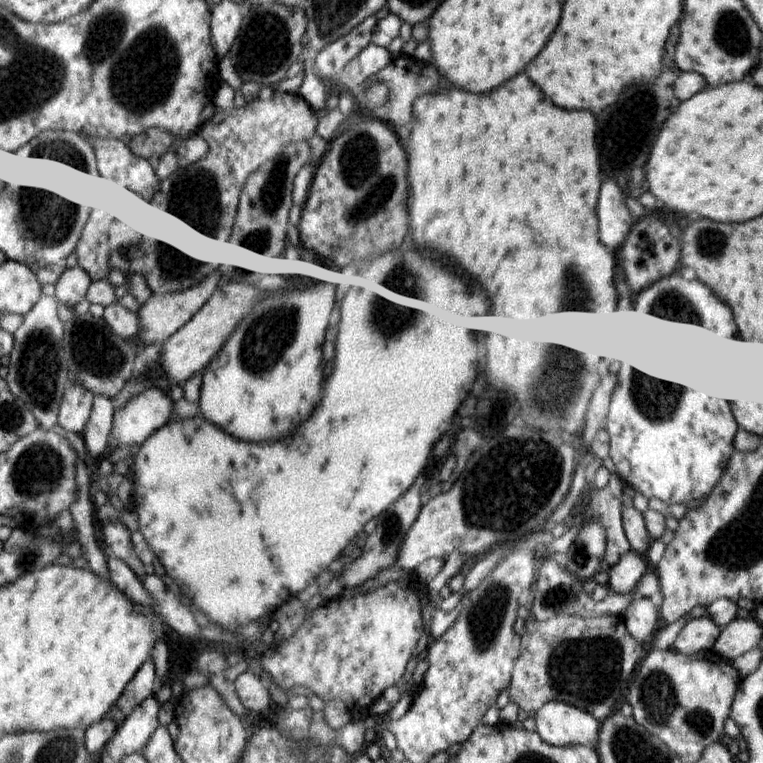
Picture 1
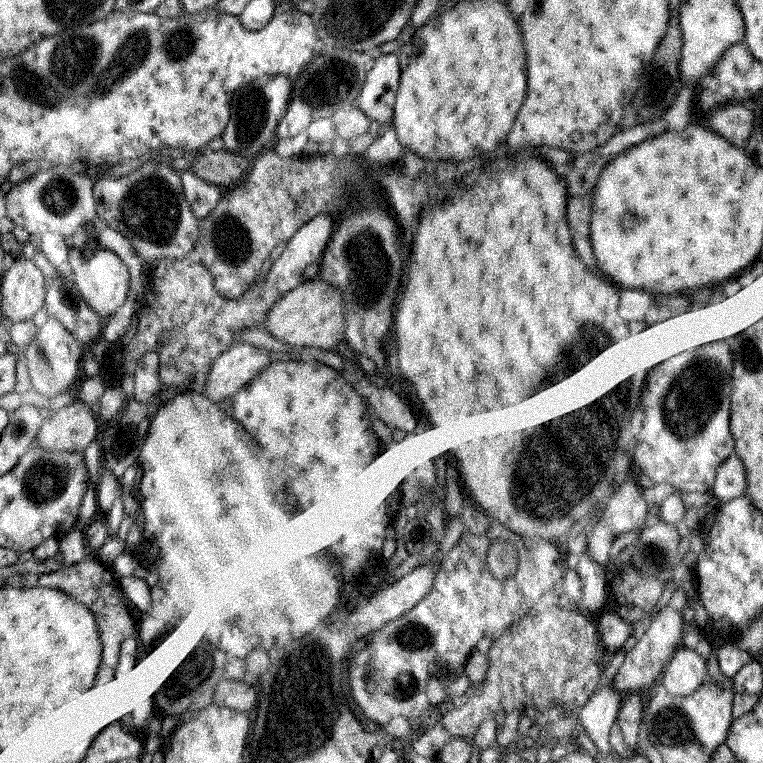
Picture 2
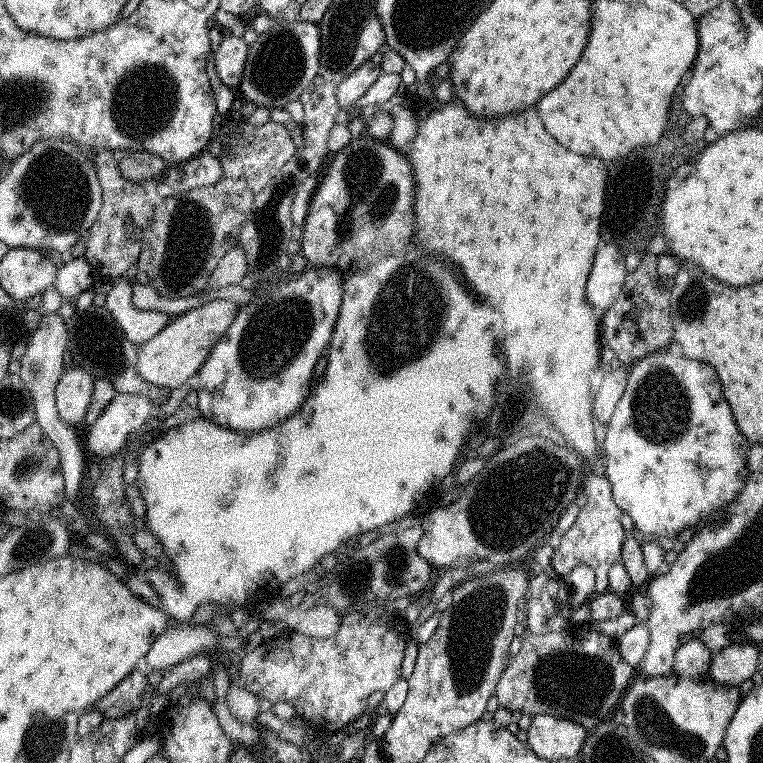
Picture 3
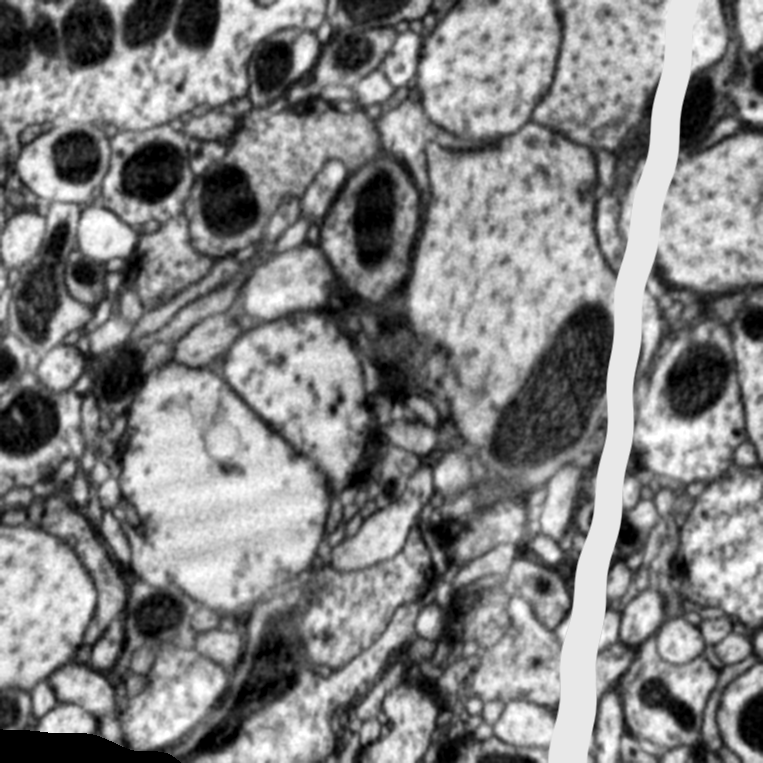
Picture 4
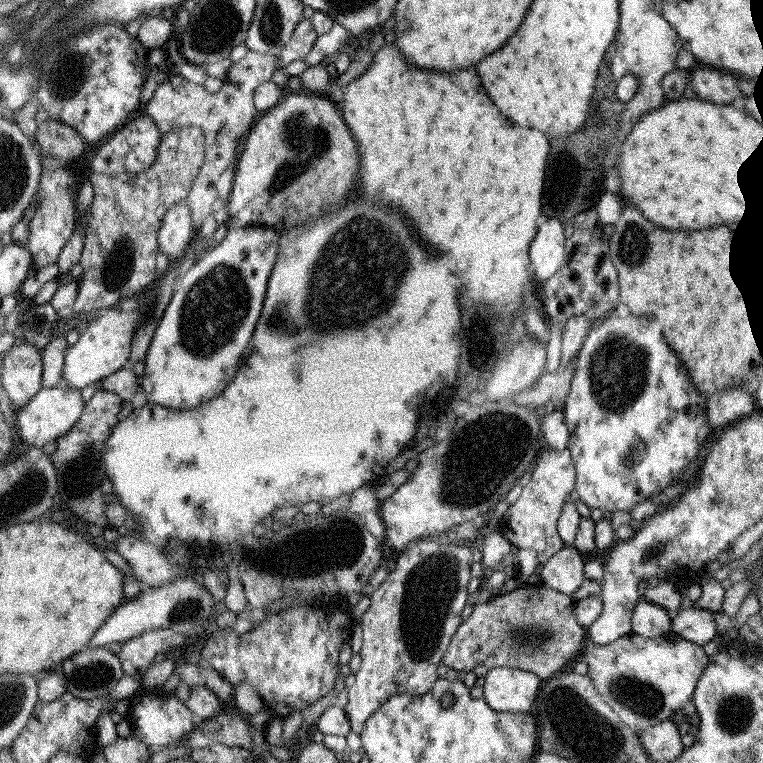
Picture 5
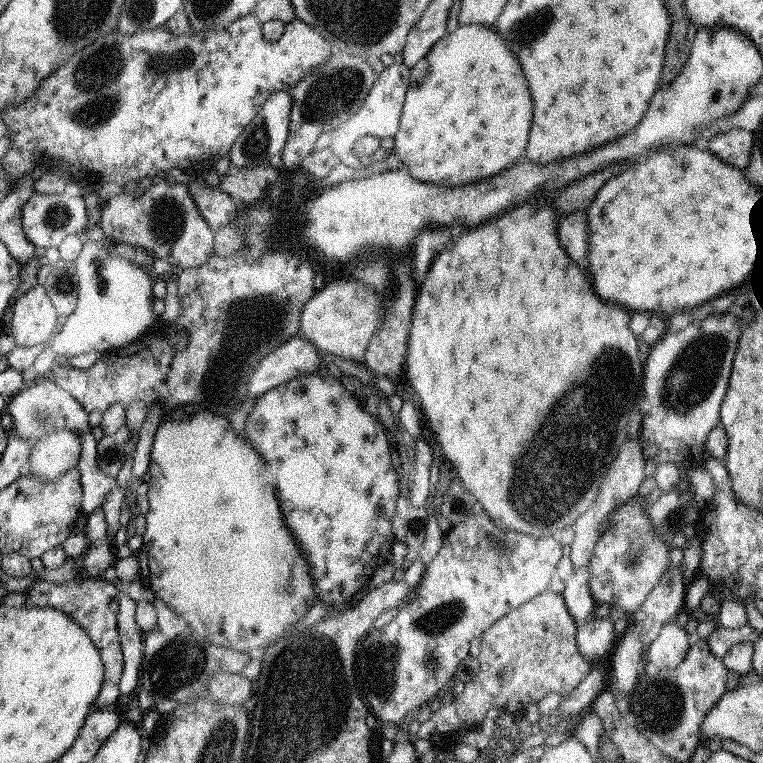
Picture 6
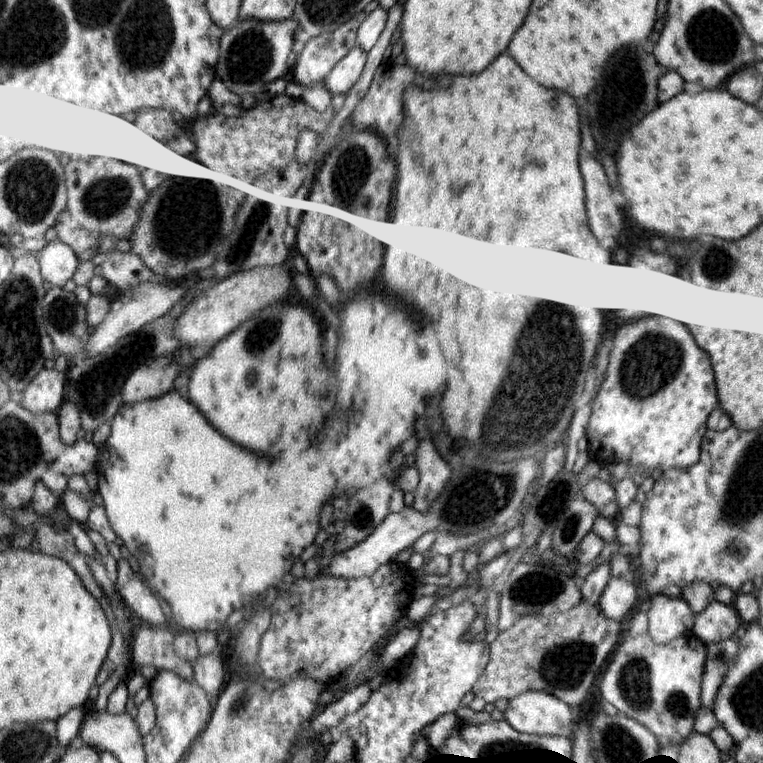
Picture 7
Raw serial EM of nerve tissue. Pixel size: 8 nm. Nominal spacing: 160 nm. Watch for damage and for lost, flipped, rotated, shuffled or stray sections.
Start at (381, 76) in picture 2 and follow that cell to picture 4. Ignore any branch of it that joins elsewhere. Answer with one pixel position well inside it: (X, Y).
(400, 66)

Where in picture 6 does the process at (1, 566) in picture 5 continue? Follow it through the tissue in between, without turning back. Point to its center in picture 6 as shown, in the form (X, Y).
(8, 689)

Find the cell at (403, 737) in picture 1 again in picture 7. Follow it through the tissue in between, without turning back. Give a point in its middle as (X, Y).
(445, 667)

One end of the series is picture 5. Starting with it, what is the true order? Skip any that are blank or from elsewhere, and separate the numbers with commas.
5, 3, 1, 7, 4, 2, 6

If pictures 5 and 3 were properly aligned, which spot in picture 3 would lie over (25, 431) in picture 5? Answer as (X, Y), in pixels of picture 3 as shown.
(72, 446)

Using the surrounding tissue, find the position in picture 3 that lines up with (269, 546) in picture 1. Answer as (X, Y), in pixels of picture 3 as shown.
(268, 545)

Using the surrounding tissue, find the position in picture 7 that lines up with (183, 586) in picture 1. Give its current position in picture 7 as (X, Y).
(149, 569)

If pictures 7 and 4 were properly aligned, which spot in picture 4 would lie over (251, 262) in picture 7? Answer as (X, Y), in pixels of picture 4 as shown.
(268, 246)

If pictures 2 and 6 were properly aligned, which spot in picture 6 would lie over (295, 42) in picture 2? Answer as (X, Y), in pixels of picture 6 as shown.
(301, 51)

